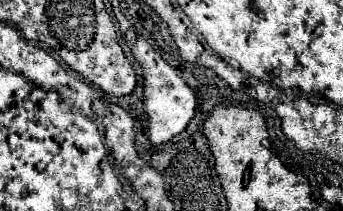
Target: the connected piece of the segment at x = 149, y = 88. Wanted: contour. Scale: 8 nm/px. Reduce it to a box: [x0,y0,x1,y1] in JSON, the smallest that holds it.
[124,28,196,144]

